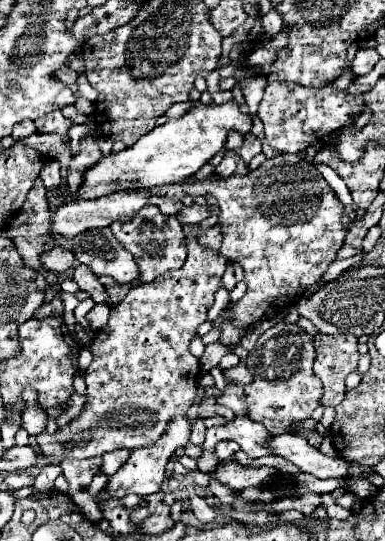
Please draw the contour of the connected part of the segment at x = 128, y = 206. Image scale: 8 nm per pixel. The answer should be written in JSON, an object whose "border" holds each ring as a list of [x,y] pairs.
{"border":[[[119,191],[115,195],[103,195],[103,199],[91,199],[91,201],[77,199],[57,207],[57,211],[51,217],[52,226],[49,233],[75,237],[87,229],[103,229],[103,227],[109,227],[113,221],[131,219],[131,215],[135,215],[143,205],[147,205],[147,193],[137,193],[137,191]]]}

